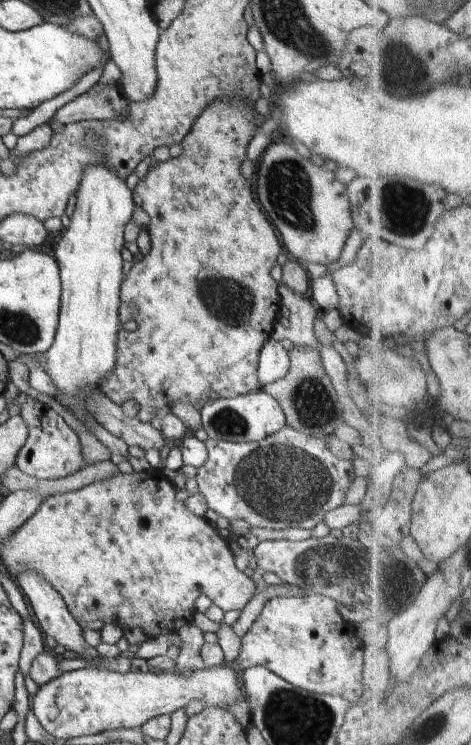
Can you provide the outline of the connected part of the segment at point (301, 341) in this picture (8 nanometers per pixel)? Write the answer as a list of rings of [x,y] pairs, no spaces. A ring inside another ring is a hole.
[[[282,282],[278,286],[278,292],[282,298],[281,307],[286,306],[290,310],[291,326],[285,329],[275,325],[270,337],[276,341],[285,338],[292,342],[293,347],[306,346],[319,349],[321,344],[314,334],[316,310],[310,304],[311,300],[295,294]]]

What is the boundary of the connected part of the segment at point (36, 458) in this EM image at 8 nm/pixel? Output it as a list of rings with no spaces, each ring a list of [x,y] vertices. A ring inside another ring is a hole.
[[[19,393],[13,404],[18,404],[22,409],[22,416],[28,424],[28,440],[18,450],[15,466],[33,479],[54,480],[64,478],[79,472],[85,466],[82,446],[78,434],[66,424],[64,418],[54,412],[48,404],[42,404],[28,396]]]

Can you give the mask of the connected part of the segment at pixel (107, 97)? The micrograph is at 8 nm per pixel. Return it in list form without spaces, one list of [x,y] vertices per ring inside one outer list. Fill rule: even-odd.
[[[96,83],[85,94],[72,100],[69,104],[66,104],[63,108],[60,108],[50,119],[49,124],[52,121],[61,123],[63,125],[72,125],[78,122],[90,121],[90,120],[126,120],[126,112],[128,110],[128,100],[122,94],[120,86],[116,83],[113,84],[98,84]]]

